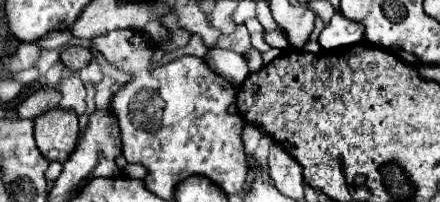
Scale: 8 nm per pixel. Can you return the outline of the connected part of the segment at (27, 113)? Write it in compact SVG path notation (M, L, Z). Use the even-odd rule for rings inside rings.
M44 87L44 89L32 93L30 97L26 97L20 103L18 117L20 119L36 119L36 117L40 117L46 111L56 109L58 101L60 101L60 93L56 89L52 89L52 87Z

